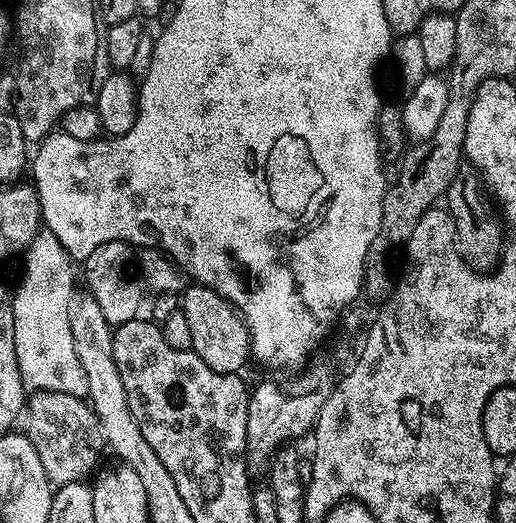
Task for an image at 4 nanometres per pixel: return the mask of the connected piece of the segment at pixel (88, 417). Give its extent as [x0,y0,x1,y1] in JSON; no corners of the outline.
[24,391,104,485]

